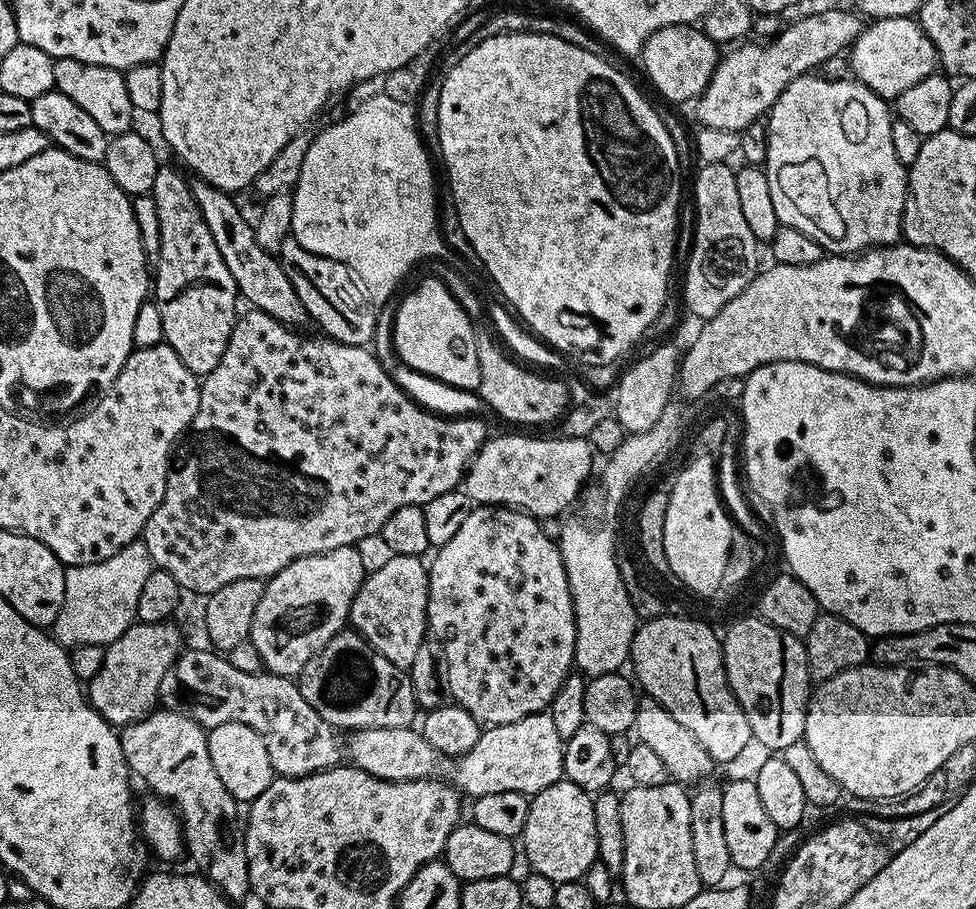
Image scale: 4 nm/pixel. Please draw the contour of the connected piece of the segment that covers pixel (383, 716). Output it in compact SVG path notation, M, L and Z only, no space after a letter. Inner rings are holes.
M341 630L306 662L298 677L300 693L333 729L407 728L418 715L412 683L405 669L382 658L355 630Z

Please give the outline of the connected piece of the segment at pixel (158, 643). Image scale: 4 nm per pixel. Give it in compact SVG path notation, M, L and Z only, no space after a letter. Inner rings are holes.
M133 623L104 649L104 665L86 684L86 699L107 724L123 726L141 720L157 707L162 678L172 669L185 647L175 623Z

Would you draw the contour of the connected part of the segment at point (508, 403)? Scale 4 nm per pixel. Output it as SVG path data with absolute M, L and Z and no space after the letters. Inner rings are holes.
M483 345L480 348L480 387L478 395L485 405L488 404L504 420L513 420L516 424L548 424L559 421L569 407L568 385L563 379L551 380L548 376L539 376L539 371L517 362L511 355L499 352L494 345Z

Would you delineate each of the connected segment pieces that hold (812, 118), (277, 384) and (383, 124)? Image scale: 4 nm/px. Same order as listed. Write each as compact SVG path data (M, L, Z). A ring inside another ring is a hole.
M809 74L800 76L774 102L774 106L767 113L766 123L768 128L768 158L766 171L770 178L770 195L774 201L774 210L778 213L781 225L785 228L802 230L814 242L824 247L828 254L859 254L865 251L866 246L887 246L897 243L901 239L902 218L904 217L904 203L908 193L908 168L902 162L898 162L898 154L894 154L894 141L890 139L890 126L894 119L890 111L889 101L874 94L855 78L848 80L827 80L821 74Z
M248 310L245 316L243 313L243 315L237 319L234 330L230 334L230 342L226 346L226 354L222 354L222 362L218 362L218 366L214 366L214 370L210 370L210 374L203 377L200 385L198 410L194 414L192 423L189 424L186 433L188 445L184 448L184 456L177 455L175 457L168 474L168 481L166 482L166 494L162 498L158 510L154 510L154 514L150 514L150 518L146 522L142 533L146 550L150 550L150 558L152 559L153 565L155 565L159 571L170 574L170 578L174 578L174 582L178 582L185 593L197 592L200 598L207 598L211 596L213 592L222 590L222 586L226 586L230 582L238 582L242 578L254 578L255 580L267 581L268 577L278 574L278 570L290 566L290 562L294 562L298 558L306 558L310 554L333 552L342 546L356 546L361 543L359 540L364 540L367 536L375 537L377 533L379 533L380 527L386 522L386 518L390 518L390 514L394 514L394 510L402 510L402 506L414 506L415 504L423 506L434 498L438 498L438 494L457 491L458 485L463 481L469 464L471 464L473 458L478 454L478 450L484 445L484 441L489 439L490 431L488 432L487 426L484 425L482 421L476 420L480 418L477 418L475 415L463 418L449 418L443 414L425 410L421 405L417 404L416 401L393 380L392 376L382 368L375 351L369 350L367 347L359 344L343 344L323 334L315 334L316 336L299 336L296 332L299 331L293 330L287 324L278 322L278 318L274 318L270 314Z
M377 94L369 100L364 100L345 120L340 120L337 124L332 124L329 128L324 128L319 133L313 135L310 150L306 150L306 162L302 162L302 174L298 178L296 187L292 192L292 209L294 218L292 219L291 239L296 240L306 250L310 250L319 256L325 256L331 260L337 260L345 264L352 275L359 279L364 276L368 280L368 288L376 292L373 305L384 306L389 303L388 295L400 284L400 279L411 270L412 264L419 265L420 248L428 244L428 232L432 232L432 220L438 216L438 203L436 204L436 180L432 177L432 164L428 161L429 149L426 147L418 127L416 118L416 108L410 104L394 102L394 98Z

